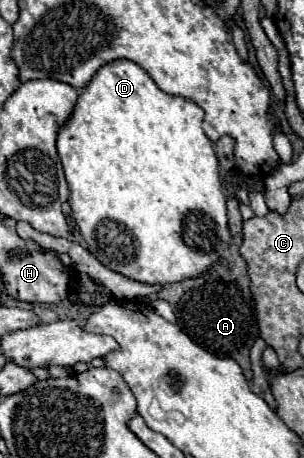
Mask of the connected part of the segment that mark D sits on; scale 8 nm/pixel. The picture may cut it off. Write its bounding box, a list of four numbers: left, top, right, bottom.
[57,60,233,286]

